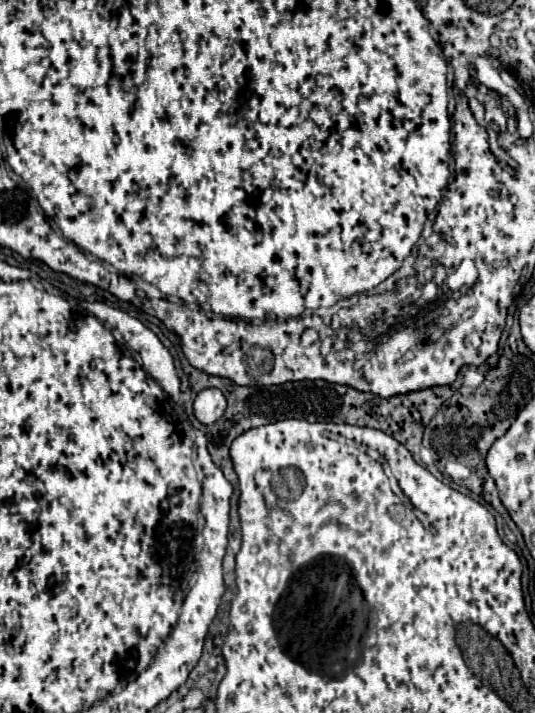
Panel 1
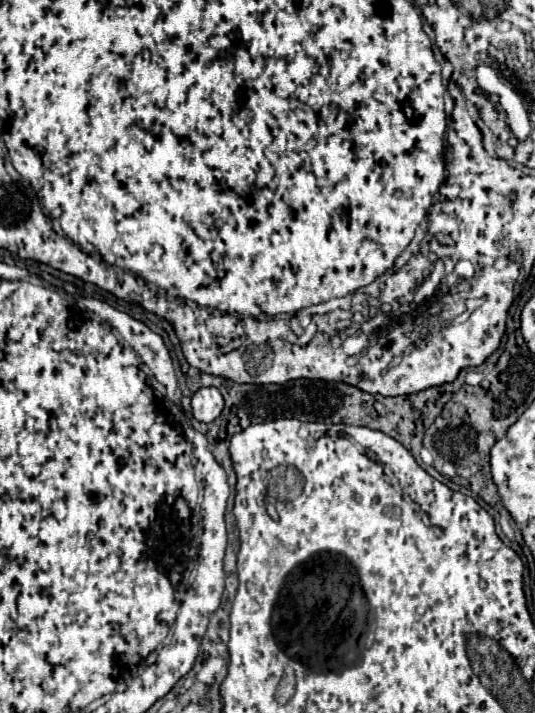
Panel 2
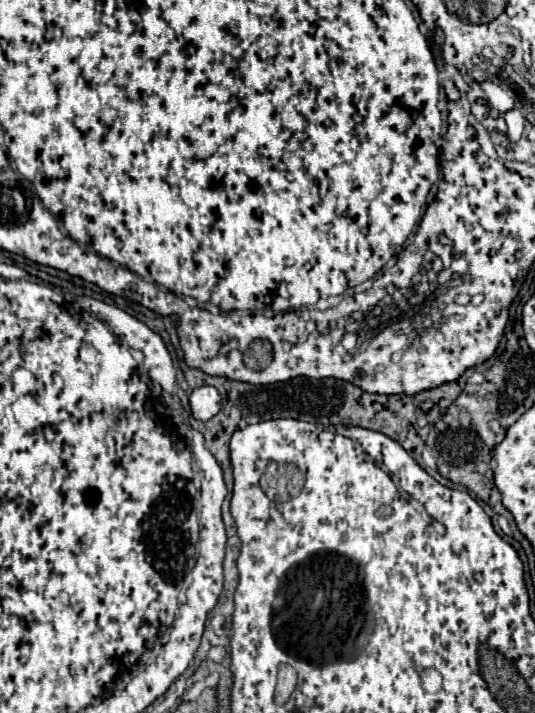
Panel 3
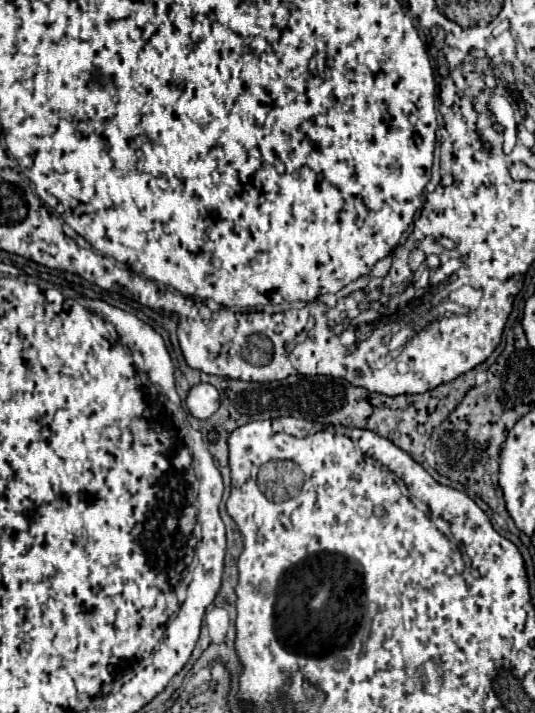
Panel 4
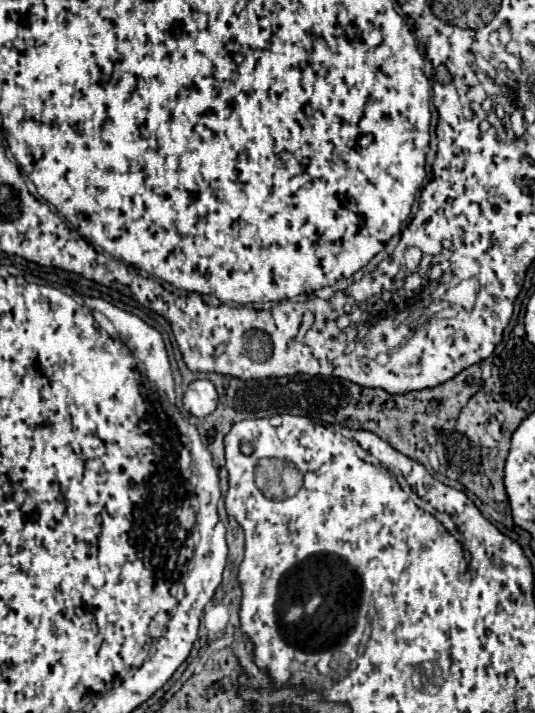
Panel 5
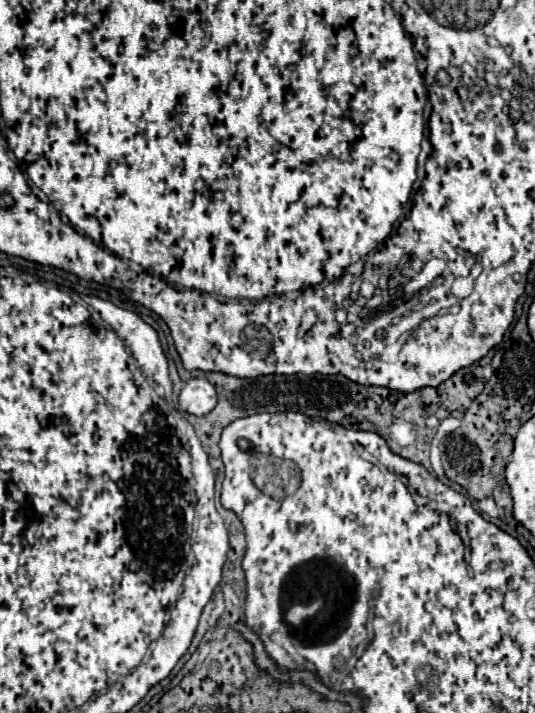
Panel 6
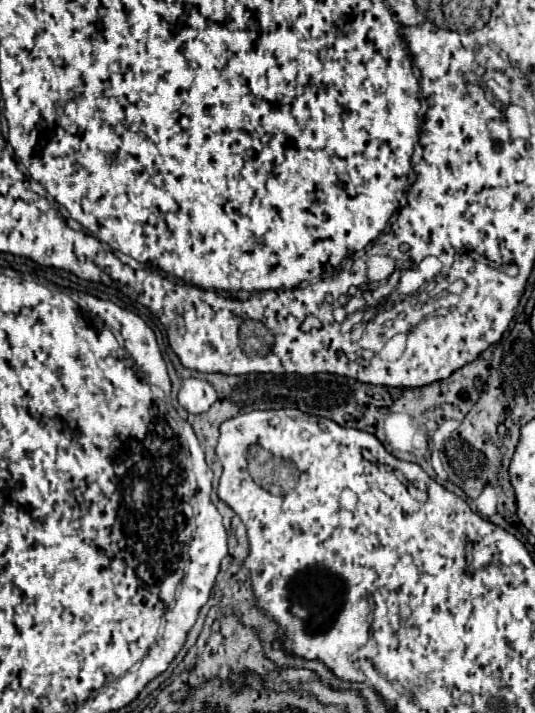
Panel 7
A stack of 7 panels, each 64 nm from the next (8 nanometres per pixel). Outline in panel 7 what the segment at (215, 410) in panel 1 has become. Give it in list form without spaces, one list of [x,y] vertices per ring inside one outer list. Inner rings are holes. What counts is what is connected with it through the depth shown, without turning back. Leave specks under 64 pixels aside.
[[[200,378],[184,380],[182,388],[178,392],[180,406],[190,414],[206,412],[216,400],[218,400],[218,396],[216,396],[214,386],[206,380],[200,380]]]

